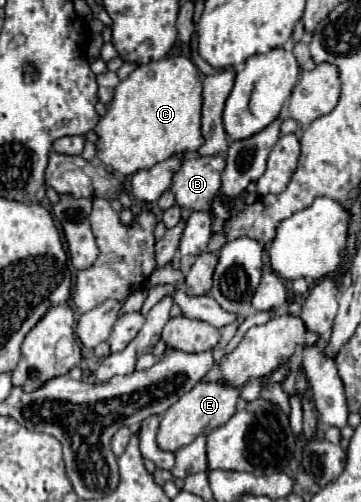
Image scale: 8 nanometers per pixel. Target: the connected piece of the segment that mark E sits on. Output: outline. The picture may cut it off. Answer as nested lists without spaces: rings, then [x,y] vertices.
[[[198,382],[188,394],[184,394],[176,404],[172,404],[166,414],[160,420],[158,426],[158,434],[156,434],[156,442],[160,450],[166,452],[176,452],[184,446],[188,446],[190,442],[194,442],[200,434],[210,434],[214,428],[226,424],[226,420],[230,420],[230,416],[236,412],[236,404],[238,404],[238,392],[236,388],[230,388],[226,384],[220,382]]]

